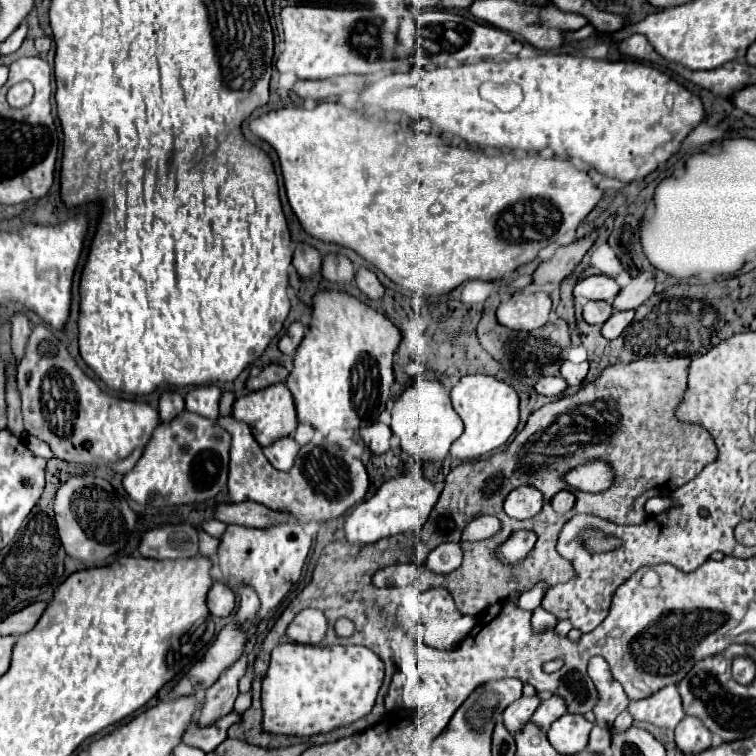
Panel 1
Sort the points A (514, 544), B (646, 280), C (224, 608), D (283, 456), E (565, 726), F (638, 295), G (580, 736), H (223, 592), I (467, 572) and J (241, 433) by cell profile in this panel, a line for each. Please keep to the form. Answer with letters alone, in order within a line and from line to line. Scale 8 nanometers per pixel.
A
B F
C H
D
E G
I
J

